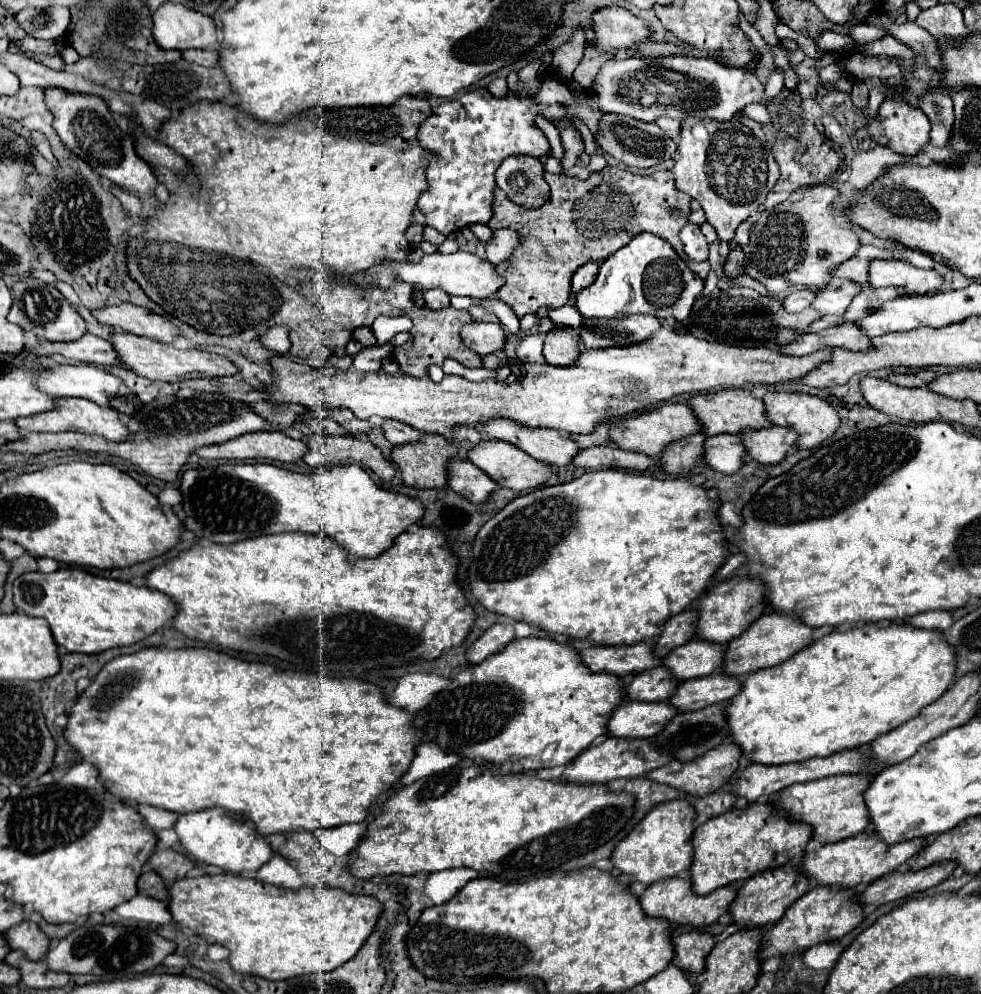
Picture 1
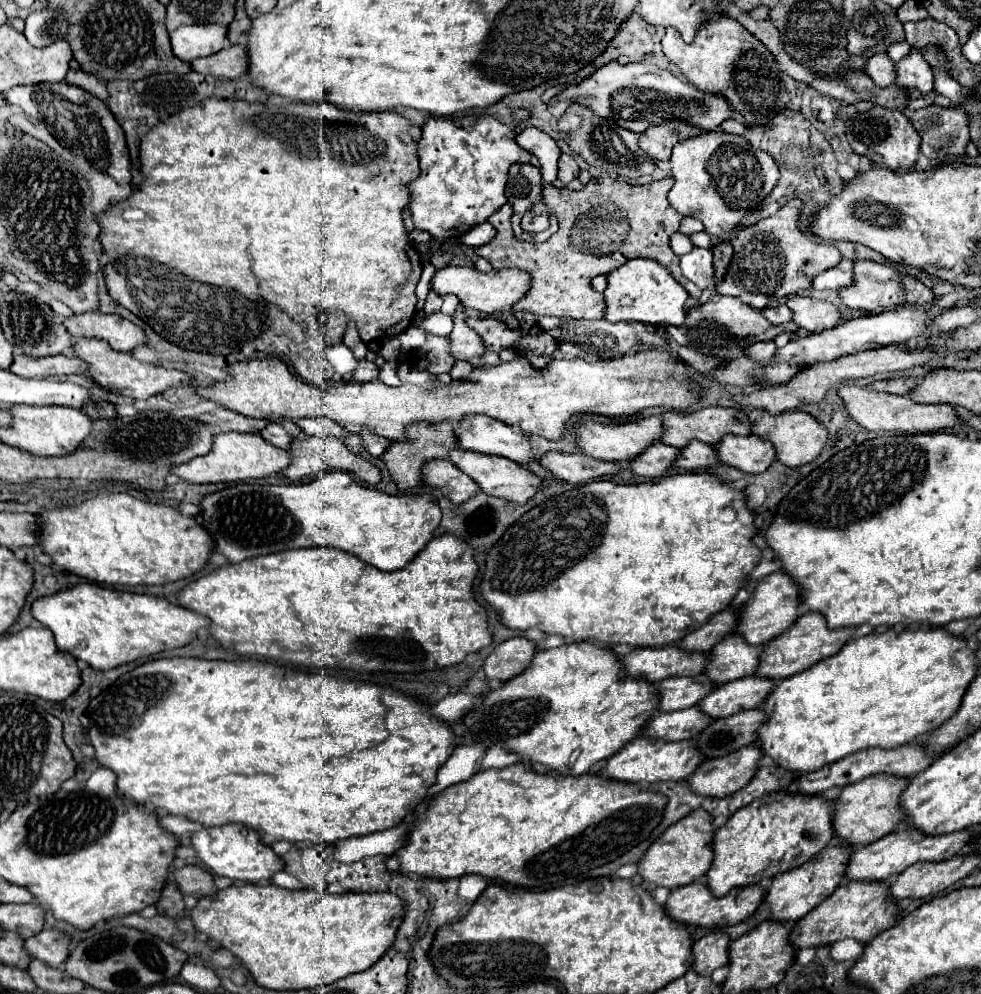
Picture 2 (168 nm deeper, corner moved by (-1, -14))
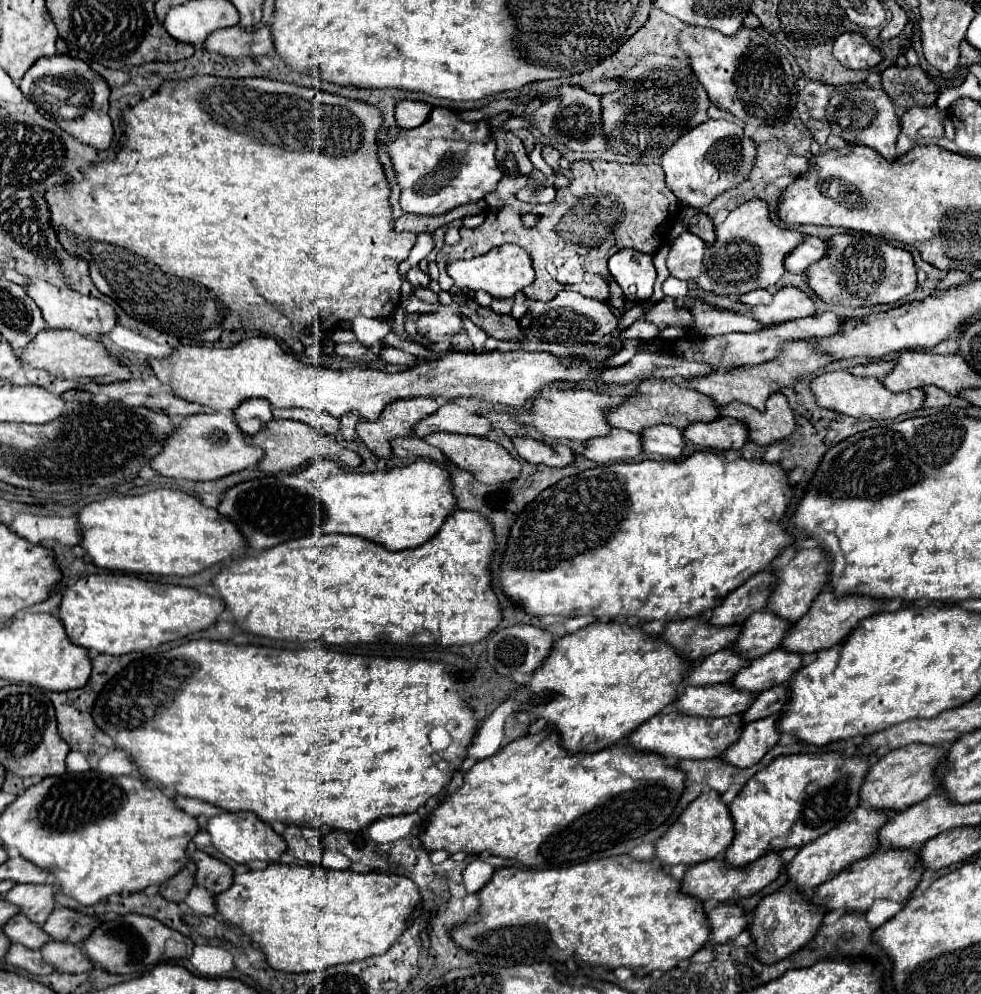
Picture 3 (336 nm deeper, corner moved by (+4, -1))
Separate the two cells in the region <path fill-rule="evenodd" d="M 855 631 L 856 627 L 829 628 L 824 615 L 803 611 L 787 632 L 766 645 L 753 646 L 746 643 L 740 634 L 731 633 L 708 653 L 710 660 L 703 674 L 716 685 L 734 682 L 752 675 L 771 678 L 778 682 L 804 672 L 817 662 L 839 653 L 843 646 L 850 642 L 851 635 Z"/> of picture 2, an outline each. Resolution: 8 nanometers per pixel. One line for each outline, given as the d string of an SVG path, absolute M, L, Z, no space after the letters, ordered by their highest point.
M803 611L787 632L764 645L763 653L759 657L756 676L771 678L771 680L778 682L789 678L789 676L799 674L799 672L804 672L817 662L839 653L843 646L850 642L851 635L855 631L856 627L829 628L824 615Z
M731 633L731 635L715 645L708 653L710 660L703 674L716 685L734 682L734 680L739 680L740 678L756 675L756 670L758 670L759 666L759 657L761 657L763 650L764 645L753 646L752 644L746 643L740 634Z

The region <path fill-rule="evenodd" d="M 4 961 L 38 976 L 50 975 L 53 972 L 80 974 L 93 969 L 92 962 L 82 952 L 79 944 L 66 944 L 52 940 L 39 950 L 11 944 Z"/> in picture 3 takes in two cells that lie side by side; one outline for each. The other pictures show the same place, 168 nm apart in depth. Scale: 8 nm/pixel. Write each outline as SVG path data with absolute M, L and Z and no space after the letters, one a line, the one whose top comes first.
M49 940L39 951L44 963L52 965L55 972L80 974L93 969L92 962L82 952L79 944L66 944Z
M11 944L6 956L4 957L6 963L24 969L32 975L50 975L55 972L52 965L44 963L42 955L39 950L28 949L24 945Z

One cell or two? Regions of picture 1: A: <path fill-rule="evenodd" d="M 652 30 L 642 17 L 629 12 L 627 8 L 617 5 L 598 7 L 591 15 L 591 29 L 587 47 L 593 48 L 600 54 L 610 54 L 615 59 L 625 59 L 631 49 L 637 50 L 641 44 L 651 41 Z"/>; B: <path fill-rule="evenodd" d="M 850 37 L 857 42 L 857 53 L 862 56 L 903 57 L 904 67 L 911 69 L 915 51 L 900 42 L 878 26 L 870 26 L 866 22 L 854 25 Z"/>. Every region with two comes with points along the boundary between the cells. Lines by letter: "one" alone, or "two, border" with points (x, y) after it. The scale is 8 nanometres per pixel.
A: one
B: two, border (887, 34), (872, 41), (858, 44)

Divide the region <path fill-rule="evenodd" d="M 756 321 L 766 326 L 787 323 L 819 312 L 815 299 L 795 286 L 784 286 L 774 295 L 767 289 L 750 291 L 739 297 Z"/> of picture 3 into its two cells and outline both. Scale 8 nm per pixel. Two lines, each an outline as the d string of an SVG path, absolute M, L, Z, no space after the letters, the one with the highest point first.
M784 286L774 295L772 303L758 305L749 311L756 321L766 326L787 323L819 312L815 299L795 286Z
M757 289L739 297L739 301L744 303L748 309L758 305L768 305L772 303L772 300L773 294L767 291L767 289Z

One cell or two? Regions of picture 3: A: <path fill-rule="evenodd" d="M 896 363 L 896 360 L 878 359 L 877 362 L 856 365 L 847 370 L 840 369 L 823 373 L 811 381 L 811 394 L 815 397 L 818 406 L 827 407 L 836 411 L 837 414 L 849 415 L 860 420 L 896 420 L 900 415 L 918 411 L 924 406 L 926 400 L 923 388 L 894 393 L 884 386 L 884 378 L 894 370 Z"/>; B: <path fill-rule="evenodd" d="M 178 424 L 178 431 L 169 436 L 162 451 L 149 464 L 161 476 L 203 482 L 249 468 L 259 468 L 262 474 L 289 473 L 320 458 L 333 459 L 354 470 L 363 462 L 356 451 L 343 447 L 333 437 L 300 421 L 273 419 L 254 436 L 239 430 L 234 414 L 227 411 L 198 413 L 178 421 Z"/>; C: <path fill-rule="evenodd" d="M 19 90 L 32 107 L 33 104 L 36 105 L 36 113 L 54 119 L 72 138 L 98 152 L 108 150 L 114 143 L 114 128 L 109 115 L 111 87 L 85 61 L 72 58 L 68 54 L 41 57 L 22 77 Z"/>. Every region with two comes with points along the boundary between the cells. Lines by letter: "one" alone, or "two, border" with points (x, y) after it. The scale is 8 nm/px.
A: two, border (846, 370), (858, 376), (875, 376), (882, 380)
B: two, border (251, 436), (249, 441), (258, 446), (264, 453), (257, 463), (257, 467)
C: one

